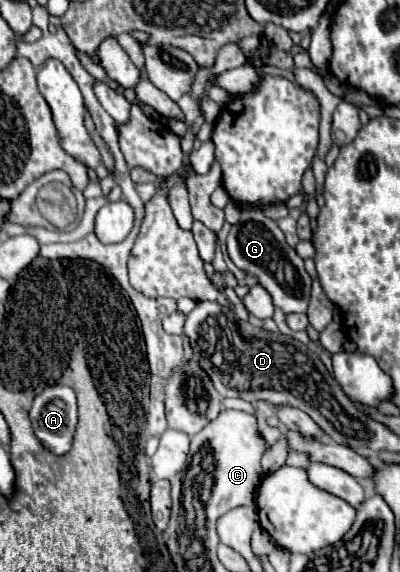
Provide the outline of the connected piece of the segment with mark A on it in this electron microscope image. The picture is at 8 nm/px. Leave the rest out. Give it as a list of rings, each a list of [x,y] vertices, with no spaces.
[[[69,386],[47,388],[47,398],[37,396],[29,410],[35,438],[55,456],[71,450],[77,426],[77,398]]]

